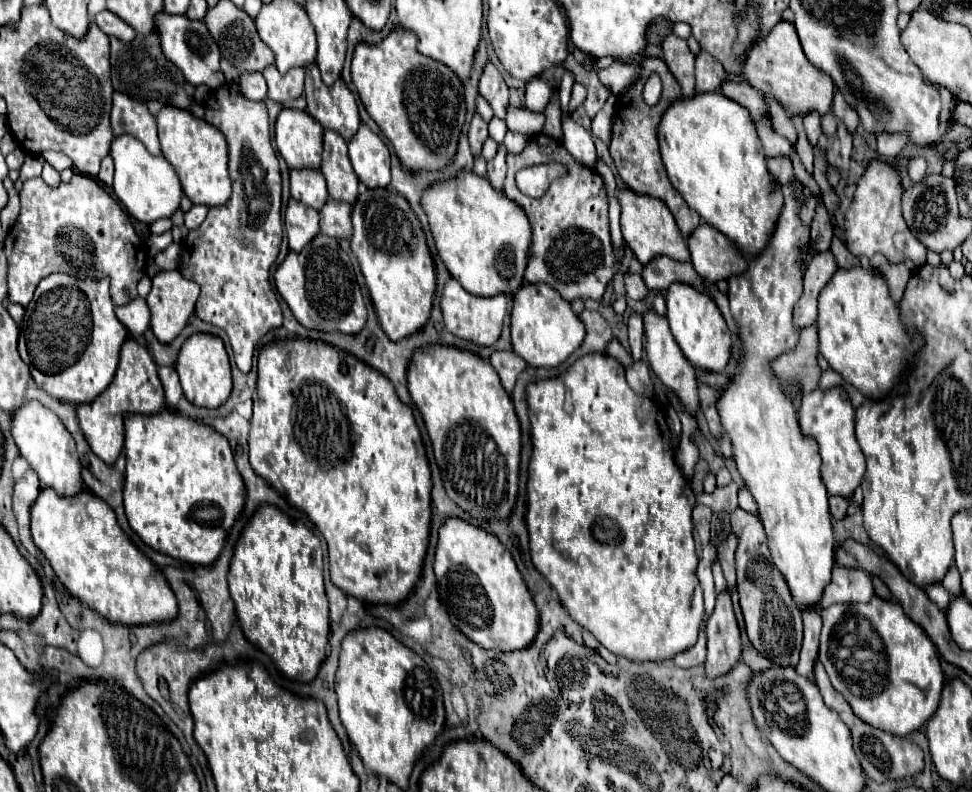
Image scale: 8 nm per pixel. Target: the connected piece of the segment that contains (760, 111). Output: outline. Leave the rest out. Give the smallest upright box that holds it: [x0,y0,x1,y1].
[720,83,771,121]

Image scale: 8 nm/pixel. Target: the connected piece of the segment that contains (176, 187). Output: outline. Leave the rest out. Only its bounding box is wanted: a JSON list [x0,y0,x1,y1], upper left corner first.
[110,135,182,223]

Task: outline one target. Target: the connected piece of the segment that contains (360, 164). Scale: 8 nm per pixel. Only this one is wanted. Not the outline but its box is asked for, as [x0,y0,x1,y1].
[348,123,390,187]

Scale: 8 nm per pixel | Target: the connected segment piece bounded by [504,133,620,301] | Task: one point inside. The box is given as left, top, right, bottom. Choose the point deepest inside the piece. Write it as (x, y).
(571, 250)

